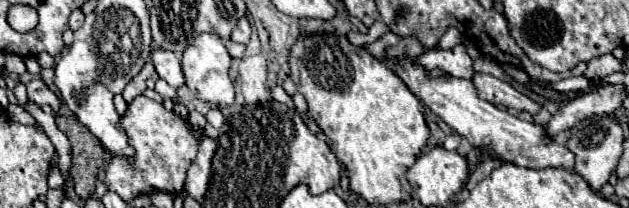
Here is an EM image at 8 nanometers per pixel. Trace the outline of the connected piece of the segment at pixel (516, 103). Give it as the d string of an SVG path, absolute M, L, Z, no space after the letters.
M474 73L472 83L478 89L478 97L488 101L488 103L504 105L506 109L512 107L516 111L528 111L532 115L540 109L538 103L534 103L526 95L518 93L510 83L498 79L498 77L492 77L488 73Z

